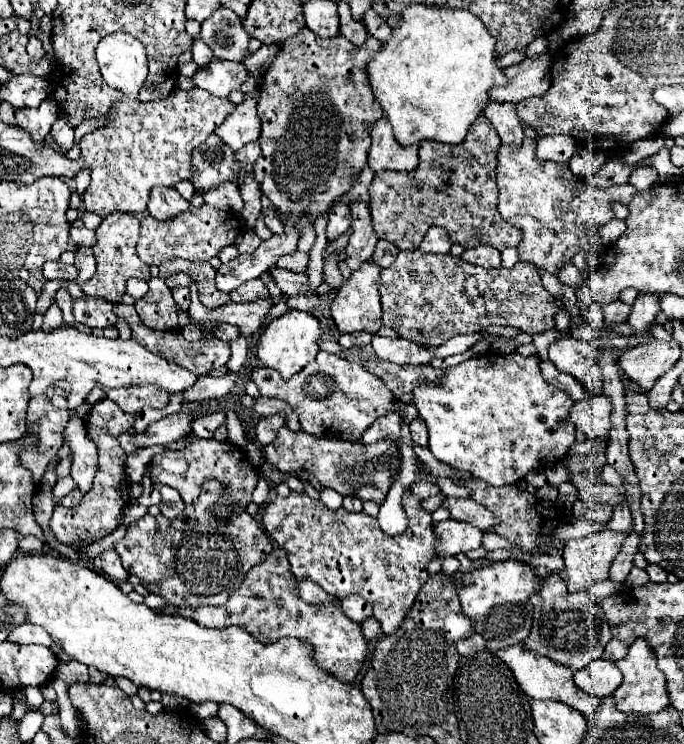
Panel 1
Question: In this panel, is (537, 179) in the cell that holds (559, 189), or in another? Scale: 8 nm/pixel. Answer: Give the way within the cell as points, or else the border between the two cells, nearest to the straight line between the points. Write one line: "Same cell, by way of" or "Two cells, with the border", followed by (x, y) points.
Same cell, by way of (547, 182)

